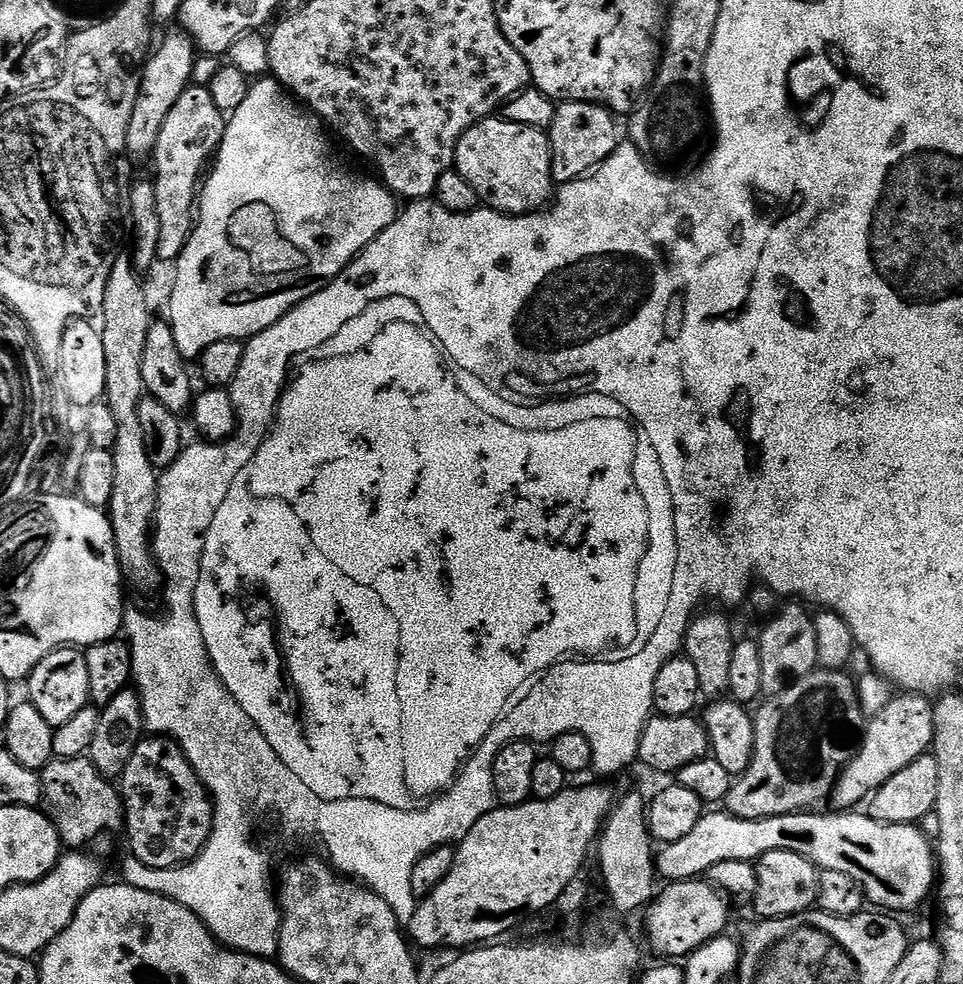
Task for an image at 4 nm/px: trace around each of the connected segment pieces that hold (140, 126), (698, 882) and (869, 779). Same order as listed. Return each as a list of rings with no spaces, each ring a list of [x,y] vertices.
[[[175,31],[170,33],[160,45],[157,43],[154,51],[144,61],[138,98],[134,102],[134,114],[130,114],[130,126],[126,126],[126,146],[129,157],[151,157],[155,153],[158,134],[170,114],[170,109],[178,103],[178,98],[182,98],[182,94],[192,84],[198,49],[187,32]]]
[[[707,879],[677,880],[663,886],[665,888],[659,889],[658,895],[647,905],[643,913],[644,932],[648,935],[648,944],[658,955],[664,956],[660,958],[687,958],[694,950],[706,946],[706,942],[729,931],[729,901],[717,892]]]
[[[896,694],[886,710],[882,710],[882,714],[867,721],[864,741],[854,759],[840,771],[840,777],[832,788],[830,802],[833,809],[852,810],[863,805],[873,792],[877,792],[887,780],[894,778],[898,770],[906,770],[906,766],[910,766],[910,762],[914,762],[919,756],[929,755],[934,738],[933,707],[933,701],[927,695]]]

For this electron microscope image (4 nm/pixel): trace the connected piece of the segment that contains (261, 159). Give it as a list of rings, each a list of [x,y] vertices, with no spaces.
[[[275,78],[257,79],[249,87],[242,104],[227,117],[224,126],[224,141],[220,143],[214,163],[203,181],[202,191],[198,196],[198,215],[194,220],[192,236],[186,242],[180,257],[174,261],[176,277],[172,280],[172,297],[168,300],[166,319],[172,325],[174,342],[185,361],[195,361],[204,353],[206,346],[214,346],[214,342],[247,341],[249,338],[257,336],[262,330],[274,326],[274,322],[282,319],[291,308],[306,302],[306,298],[318,294],[335,276],[342,274],[342,270],[346,270],[348,265],[362,254],[362,250],[366,250],[366,246],[370,246],[370,242],[374,242],[374,238],[378,238],[378,234],[382,234],[382,230],[386,230],[386,226],[390,226],[396,221],[398,197],[385,184],[380,183],[379,179],[373,178],[371,175],[369,175],[370,177],[359,176],[358,173],[343,168],[331,156],[332,144],[328,141],[327,135],[329,136],[329,133],[322,121],[317,116],[313,116],[307,108],[297,103]]]

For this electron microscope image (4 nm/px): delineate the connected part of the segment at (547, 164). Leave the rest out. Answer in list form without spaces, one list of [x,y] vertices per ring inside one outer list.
[[[503,118],[478,122],[462,134],[454,168],[466,182],[470,182],[470,186],[474,186],[481,205],[506,216],[539,212],[554,196],[552,151],[547,131],[539,128],[522,126]]]

